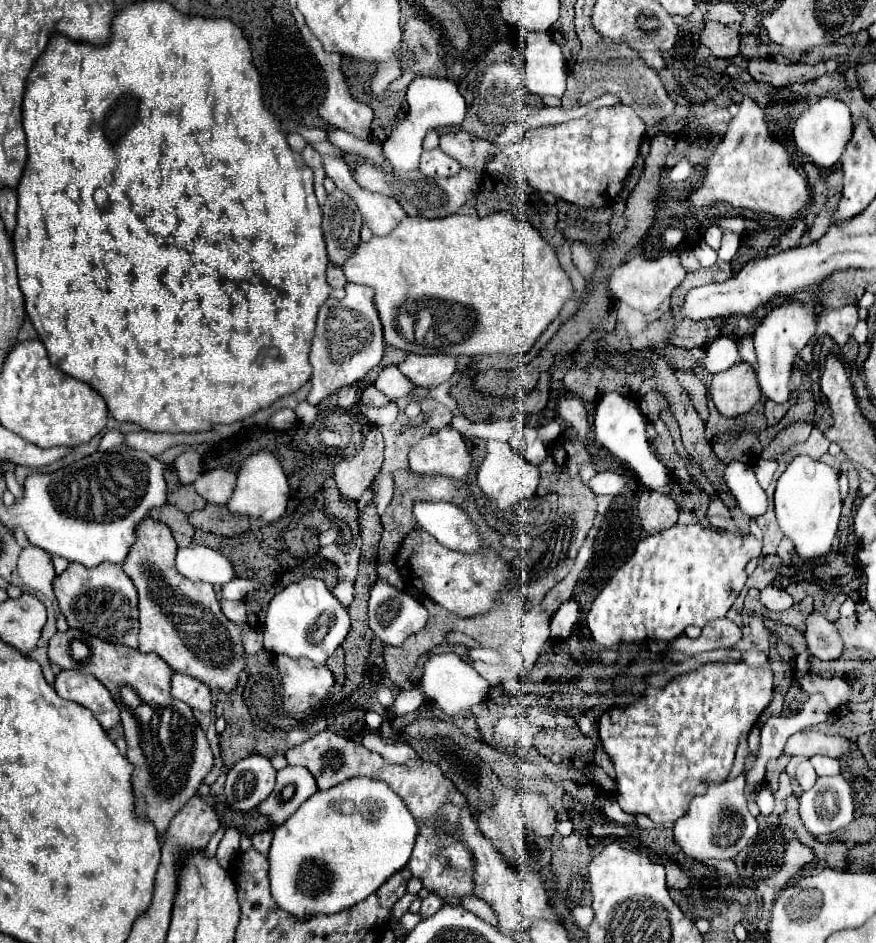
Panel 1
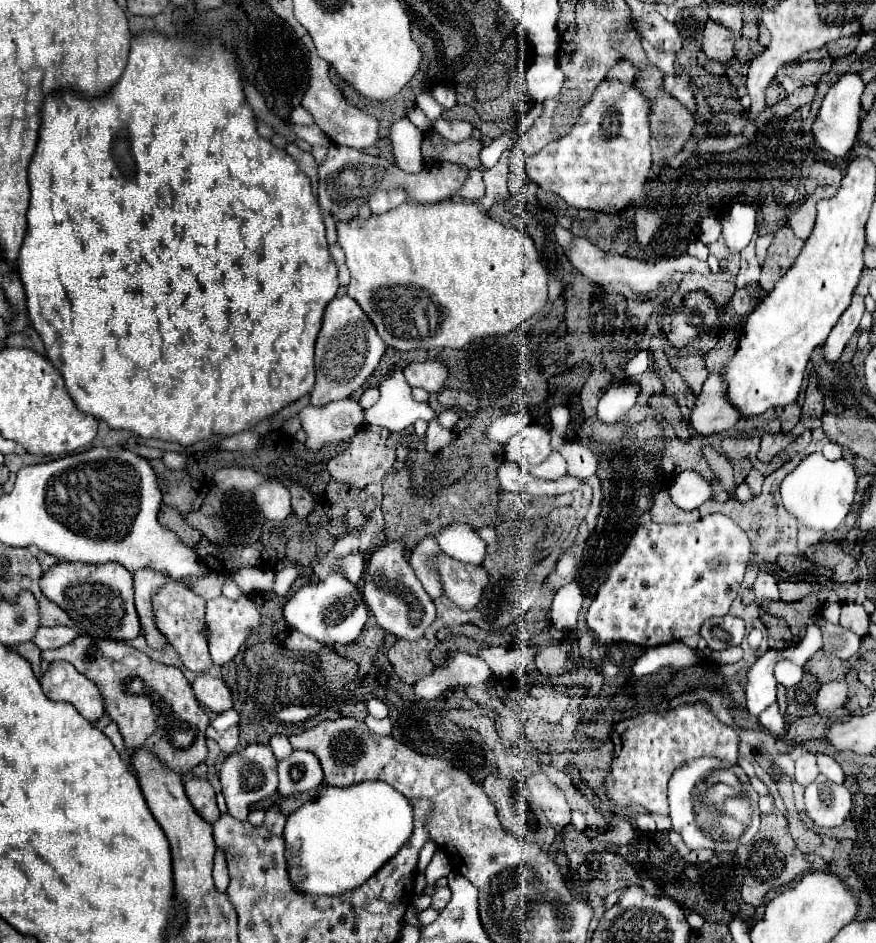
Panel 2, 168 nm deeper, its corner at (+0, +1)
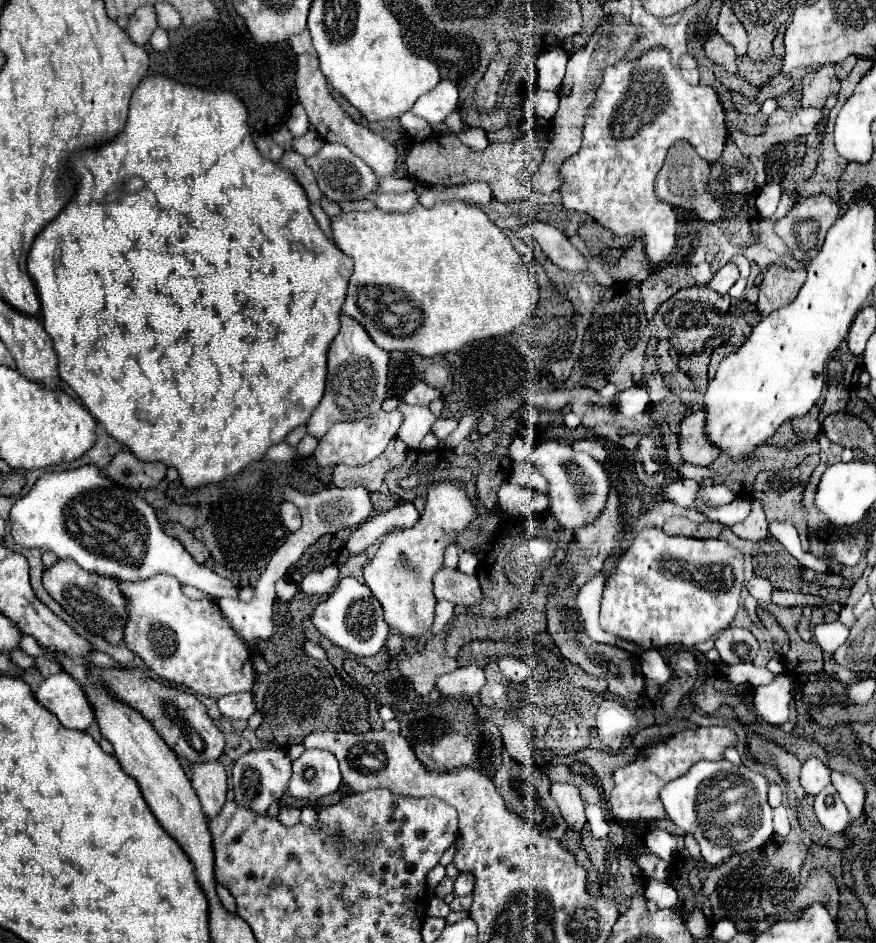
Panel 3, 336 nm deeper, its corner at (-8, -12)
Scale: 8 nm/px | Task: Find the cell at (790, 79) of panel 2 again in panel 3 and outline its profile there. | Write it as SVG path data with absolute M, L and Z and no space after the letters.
M831 64L823 66L821 70L813 70L803 80L803 98L801 106L805 108L823 108L829 94L839 92L839 80Z

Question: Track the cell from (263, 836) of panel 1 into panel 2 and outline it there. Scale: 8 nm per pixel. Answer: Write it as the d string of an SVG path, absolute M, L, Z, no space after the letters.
M271 807L269 811L267 811L267 815L265 815L265 827L267 829L271 829L275 835L281 835L283 833L283 827L285 827L285 815L281 813L281 809L277 809L277 807Z

